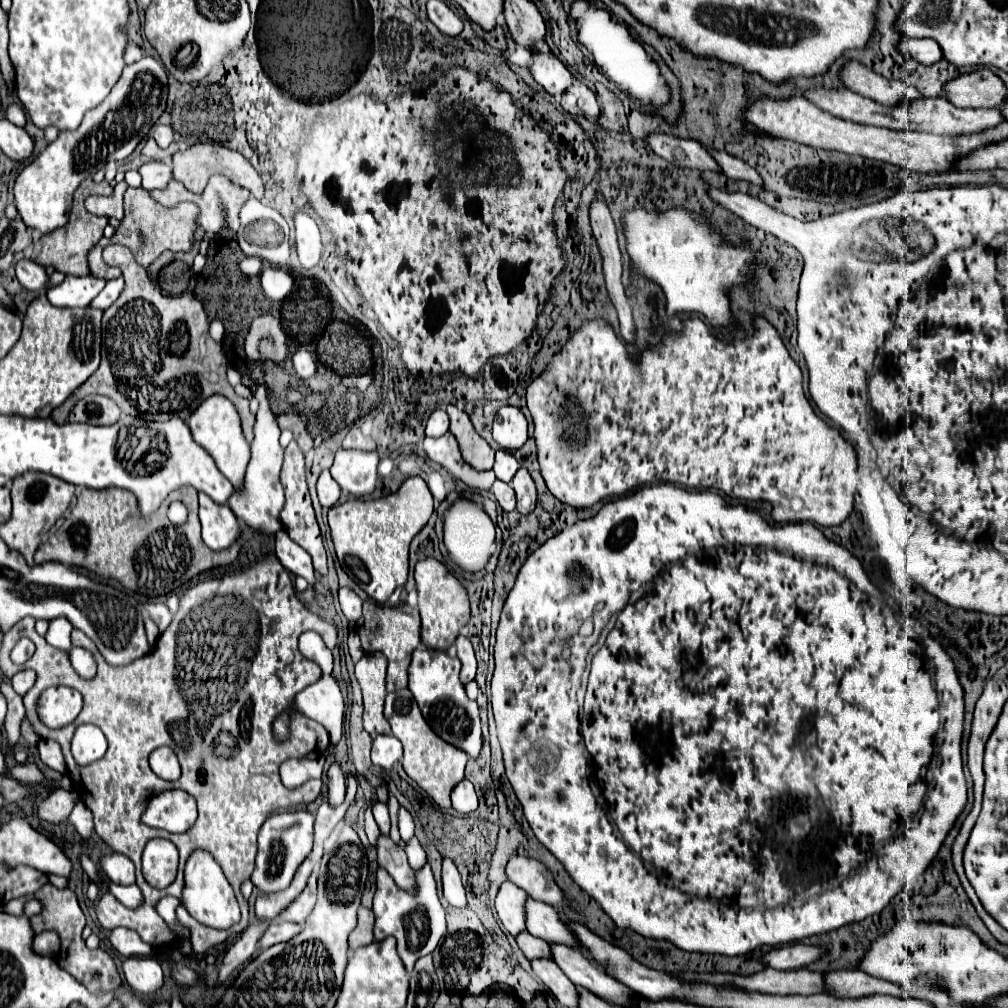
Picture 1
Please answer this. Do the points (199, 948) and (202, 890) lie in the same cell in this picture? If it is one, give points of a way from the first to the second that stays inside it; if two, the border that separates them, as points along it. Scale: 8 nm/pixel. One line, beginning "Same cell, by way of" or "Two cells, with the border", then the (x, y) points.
Two cells, with the border (182, 904), (188, 909), (188, 912), (199, 923), (217, 929), (234, 928)

